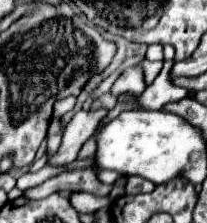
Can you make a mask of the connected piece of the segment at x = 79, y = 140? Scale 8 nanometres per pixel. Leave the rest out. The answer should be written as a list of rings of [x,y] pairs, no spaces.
[[[80,109],[72,121],[66,125],[64,137],[62,137],[62,145],[56,151],[56,155],[50,157],[48,165],[52,167],[64,167],[68,163],[72,163],[78,155],[78,151],[82,149],[82,145],[94,135],[96,127],[100,125],[100,121],[108,115],[108,109],[96,109],[96,111],[84,111]]]

